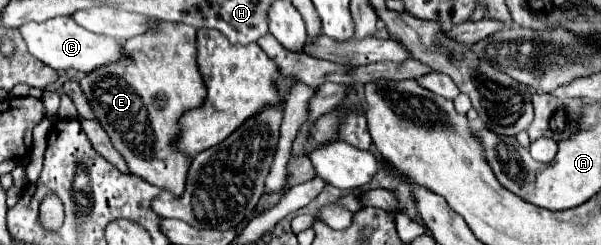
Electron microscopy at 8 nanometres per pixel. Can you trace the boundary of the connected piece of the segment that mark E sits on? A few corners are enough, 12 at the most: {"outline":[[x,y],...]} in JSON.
{"outline":[[189,25],[81,79],[131,173],[177,197],[179,117],[207,87]]}

